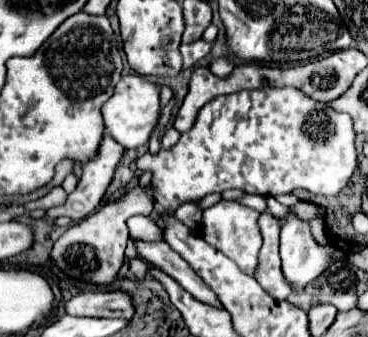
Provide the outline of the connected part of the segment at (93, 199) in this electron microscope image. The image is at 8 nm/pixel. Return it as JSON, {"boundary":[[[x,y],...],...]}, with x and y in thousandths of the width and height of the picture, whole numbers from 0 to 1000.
{"boundary":[[[285,401],[269,460],[226,496],[226,519],[215,531],[209,561],[182,585],[182,596],[166,614],[144,620],[139,638],[144,644],[182,638],[198,650],[198,626],[258,620],[274,602],[329,466],[334,466],[334,436],[313,424],[296,401]]]}

